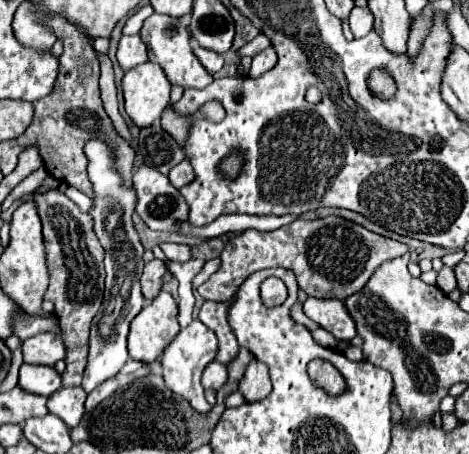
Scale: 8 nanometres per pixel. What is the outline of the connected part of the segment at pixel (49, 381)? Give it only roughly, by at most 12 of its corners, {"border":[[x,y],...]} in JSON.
{"border":[[22,363],[18,385],[50,397],[62,387],[54,367]]}

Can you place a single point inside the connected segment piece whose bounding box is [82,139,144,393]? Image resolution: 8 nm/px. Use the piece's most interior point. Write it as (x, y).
(113, 205)

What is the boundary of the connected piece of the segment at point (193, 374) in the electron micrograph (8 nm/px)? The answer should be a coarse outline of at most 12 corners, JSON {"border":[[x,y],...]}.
{"border":[[200,319],[162,353],[162,377],[194,411],[212,405],[200,385],[214,361],[216,333]]}

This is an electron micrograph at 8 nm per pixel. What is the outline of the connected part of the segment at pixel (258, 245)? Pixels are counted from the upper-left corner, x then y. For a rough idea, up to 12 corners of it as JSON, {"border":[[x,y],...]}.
{"border":[[336,215],[246,229],[198,287],[226,301],[286,267],[308,295],[346,299],[404,243]]}

